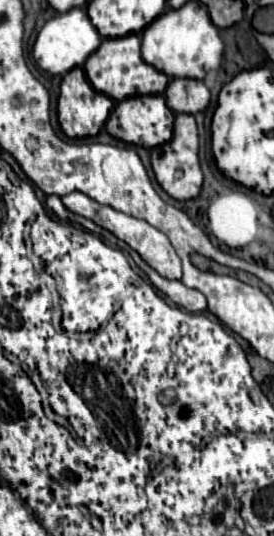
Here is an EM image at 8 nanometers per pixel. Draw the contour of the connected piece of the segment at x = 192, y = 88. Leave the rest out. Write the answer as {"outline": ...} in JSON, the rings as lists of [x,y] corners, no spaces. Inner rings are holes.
{"outline":[[[171,79],[165,89],[167,107],[175,113],[199,113],[209,105],[209,89],[199,79]]]}

